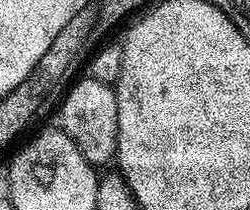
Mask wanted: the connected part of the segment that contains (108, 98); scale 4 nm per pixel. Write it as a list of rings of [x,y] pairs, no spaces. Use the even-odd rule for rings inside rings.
[[[89,78],[76,81],[58,108],[58,120],[62,131],[76,142],[76,150],[84,154],[88,163],[101,166],[115,159],[118,150],[118,93],[111,85]]]

